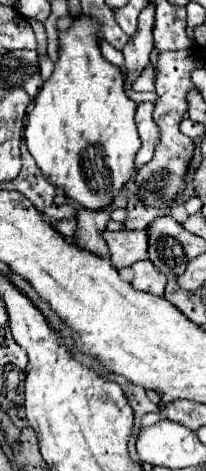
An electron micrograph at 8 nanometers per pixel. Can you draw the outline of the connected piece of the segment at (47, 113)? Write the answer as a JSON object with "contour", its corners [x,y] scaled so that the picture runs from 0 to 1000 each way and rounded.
{"contour":[[[422,34],[364,38],[354,55],[325,68],[286,68],[286,76],[286,127],[248,170],[218,174],[170,208],[170,225],[121,268],[121,306],[238,391],[296,399],[325,420],[364,425],[413,446],[510,446],[539,442],[558,408],[646,378],[655,327],[684,314],[665,268],[646,259],[655,217],[597,195],[587,144],[490,119],[481,76],[442,68],[442,42],[422,42]]]}

